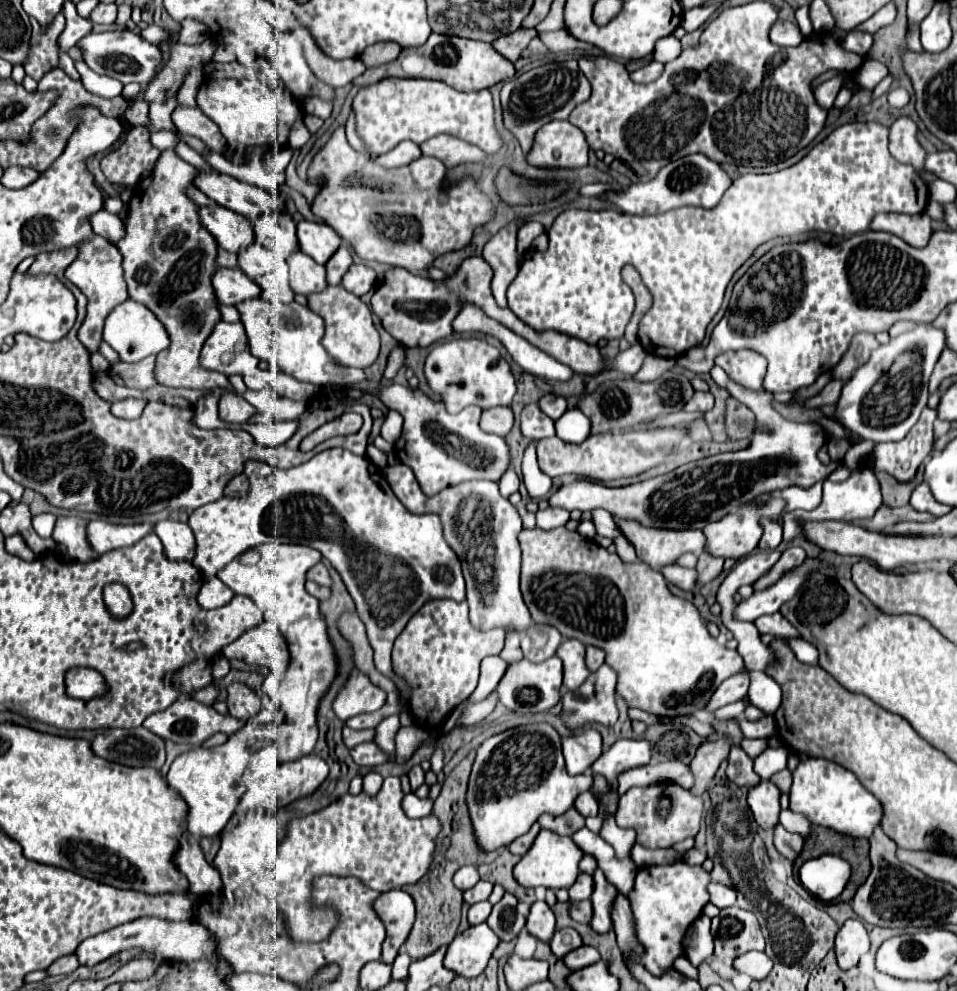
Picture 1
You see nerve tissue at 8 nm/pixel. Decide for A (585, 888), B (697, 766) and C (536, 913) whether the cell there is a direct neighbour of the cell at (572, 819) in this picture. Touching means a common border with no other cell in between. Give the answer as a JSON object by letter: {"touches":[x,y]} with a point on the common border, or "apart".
{"A":"apart","B":"apart","C":"apart"}

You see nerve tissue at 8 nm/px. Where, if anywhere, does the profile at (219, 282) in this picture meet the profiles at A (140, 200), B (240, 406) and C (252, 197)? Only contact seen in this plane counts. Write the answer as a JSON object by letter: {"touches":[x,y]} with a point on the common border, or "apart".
{"A":{"touches":[213,288]},"B":"apart","C":"apart"}

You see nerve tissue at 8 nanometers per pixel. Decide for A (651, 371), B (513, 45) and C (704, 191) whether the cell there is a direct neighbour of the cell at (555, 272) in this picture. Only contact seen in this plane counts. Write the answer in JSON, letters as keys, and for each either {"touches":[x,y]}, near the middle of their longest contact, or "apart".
{"A":{"touches":[660,355]},"B":"apart","C":{"touches":[680,207]}}

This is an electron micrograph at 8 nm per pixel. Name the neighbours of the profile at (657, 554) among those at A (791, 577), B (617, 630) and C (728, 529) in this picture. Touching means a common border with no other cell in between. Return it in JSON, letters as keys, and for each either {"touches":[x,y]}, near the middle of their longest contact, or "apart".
{"A":"apart","B":{"touches":[648,565]},"C":{"touches":[703,540]}}

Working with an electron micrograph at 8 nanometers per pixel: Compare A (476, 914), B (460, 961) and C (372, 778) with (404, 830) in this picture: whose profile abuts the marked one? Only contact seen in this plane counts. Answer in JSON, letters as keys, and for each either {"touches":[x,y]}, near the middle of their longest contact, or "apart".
{"A":"apart","B":"apart","C":{"touches":[376,792]}}

